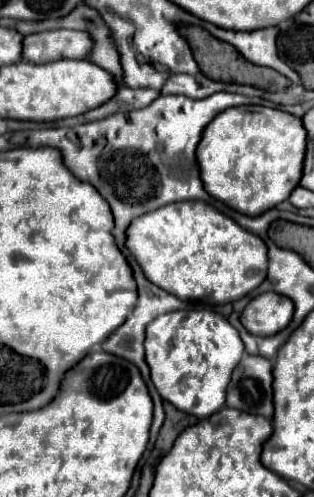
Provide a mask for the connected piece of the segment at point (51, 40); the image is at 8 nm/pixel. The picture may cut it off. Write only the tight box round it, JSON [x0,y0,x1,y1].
[22,31,90,63]

